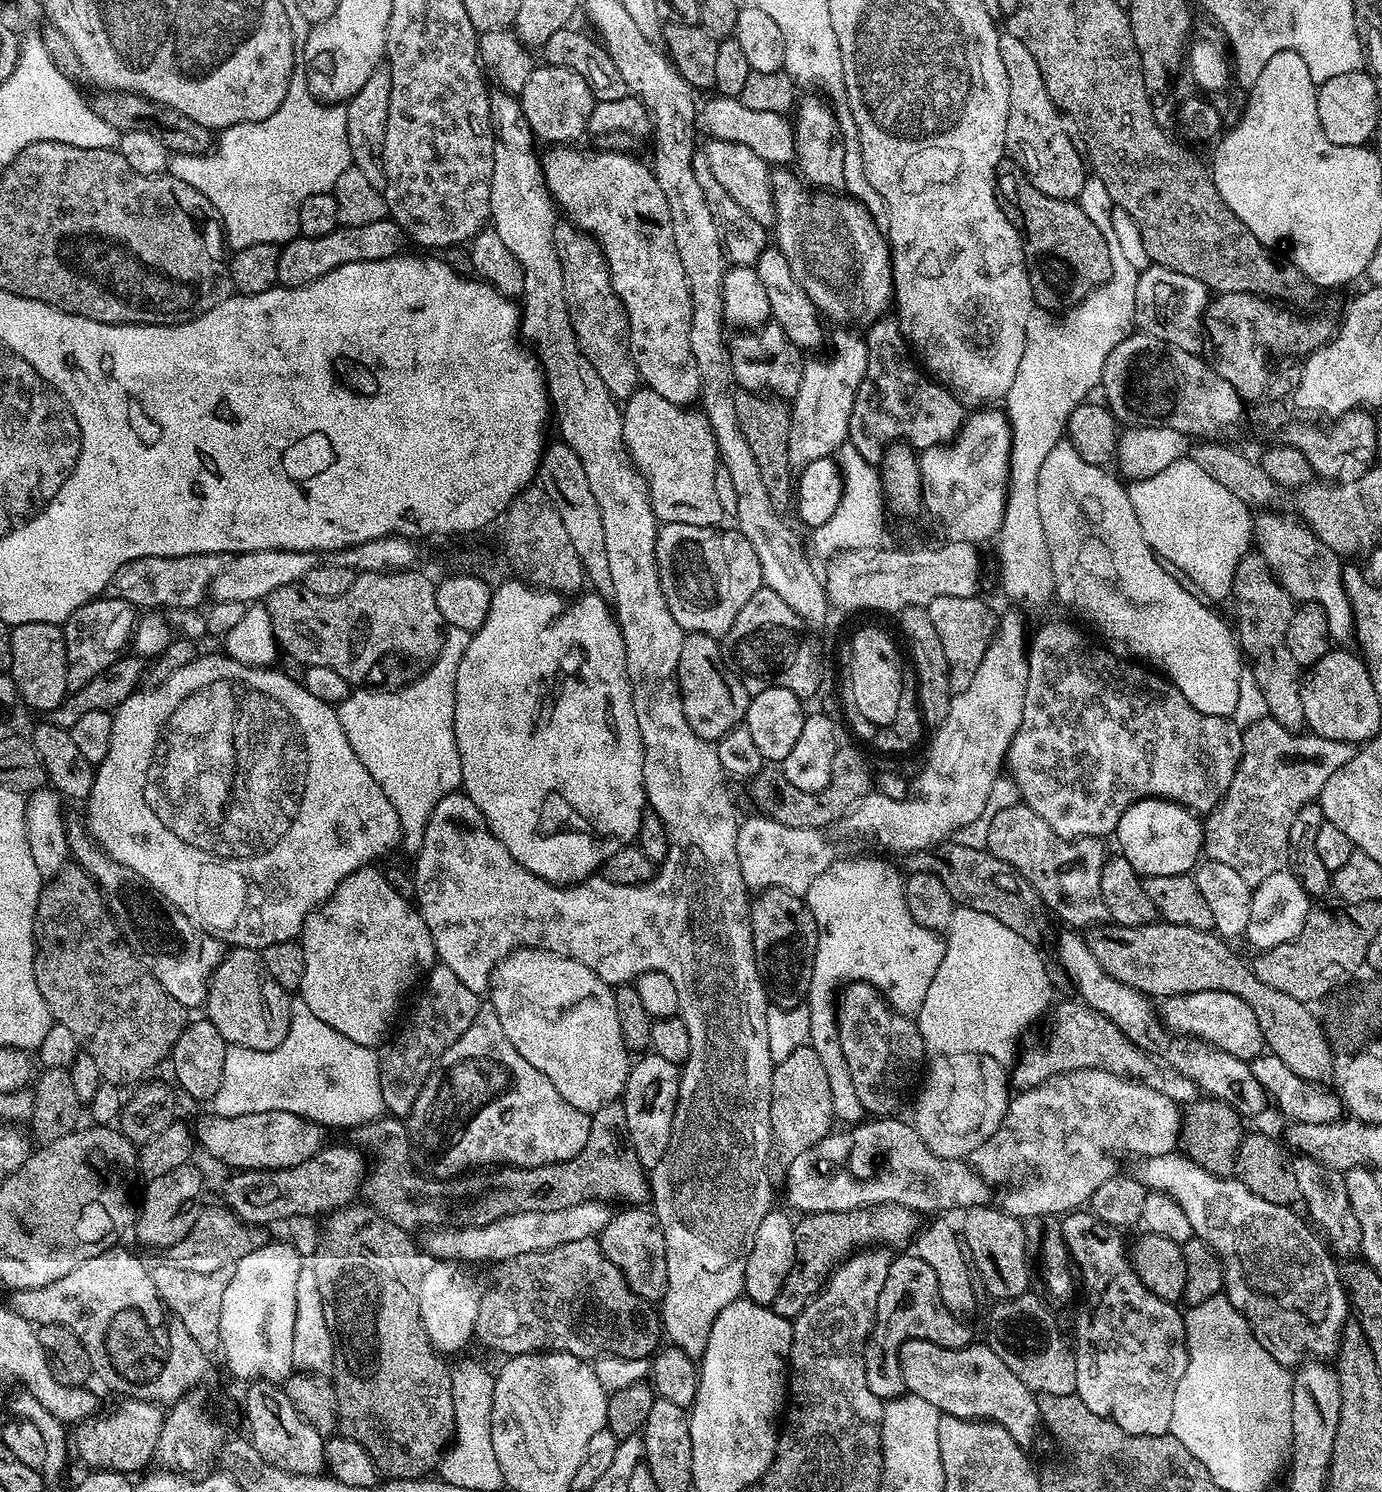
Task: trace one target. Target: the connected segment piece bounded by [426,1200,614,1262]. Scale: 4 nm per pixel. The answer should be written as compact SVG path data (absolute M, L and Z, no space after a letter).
M587 1200L578 1206L566 1206L566 1210L546 1210L545 1212L523 1212L522 1214L510 1214L506 1218L498 1218L496 1222L486 1225L470 1226L462 1228L459 1226L440 1226L428 1236L427 1255L436 1260L463 1262L462 1260L496 1260L503 1262L513 1260L515 1256L530 1254L531 1252L541 1252L550 1250L554 1246L562 1246L566 1242L576 1242L578 1240L589 1240L599 1237L600 1231L610 1222L614 1214L613 1209L605 1201Z

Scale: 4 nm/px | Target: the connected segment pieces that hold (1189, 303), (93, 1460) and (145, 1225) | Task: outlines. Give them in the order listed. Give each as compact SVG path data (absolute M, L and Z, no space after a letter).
M1151 263L1141 271L1134 290L1133 325L1172 346L1201 355L1206 346L1204 317L1209 301L1209 289L1197 278Z
M124 1398L119 1401L121 1404L113 1410L109 1416L97 1414L87 1416L84 1420L75 1425L76 1440L74 1436L74 1452L80 1455L80 1460L92 1470L102 1472L123 1472L133 1474L132 1472L143 1473L149 1467L148 1463L153 1463L158 1446L158 1438L162 1434L162 1426L166 1415L165 1409L159 1404L154 1404L150 1400L134 1400Z
M189 1162L147 1181L144 1201L139 1201L134 1233L148 1248L172 1249L190 1234L190 1226L198 1218L204 1196L204 1176Z

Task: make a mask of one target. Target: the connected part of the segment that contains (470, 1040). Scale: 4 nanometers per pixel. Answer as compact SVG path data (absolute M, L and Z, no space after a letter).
M481 1003L474 1022L466 1026L464 1033L448 1049L454 1056L490 1054L502 1058L514 1068L516 1088L478 1116L462 1142L450 1152L446 1174L464 1174L485 1166L520 1168L520 1162L515 1162L516 1158L526 1158L526 1168L560 1164L576 1156L586 1146L592 1129L591 1115L578 1110L578 1106L570 1106L570 1102L566 1102L566 1098L554 1090L554 1082L550 1082L546 1074L530 1066L530 1062L526 1062L526 1058L514 1050L514 1042L506 1038L506 1030L502 1030L502 1022L498 1022L498 1014L492 1009L491 1003Z

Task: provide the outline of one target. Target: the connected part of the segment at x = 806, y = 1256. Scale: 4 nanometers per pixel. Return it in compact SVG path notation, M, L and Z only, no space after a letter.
M876 1204L868 1208L860 1208L860 1216L845 1216L843 1212L813 1212L803 1217L804 1224L808 1228L824 1228L824 1240L804 1240L797 1239L796 1255L797 1259L792 1264L792 1272L786 1274L786 1282L782 1290L778 1290L778 1298L774 1298L771 1304L772 1311L780 1316L794 1318L808 1305L808 1301L824 1287L829 1276L832 1275L837 1264L841 1263L857 1246L880 1246L884 1244L904 1244L917 1235L922 1221L918 1212L912 1208L907 1208L900 1204Z

